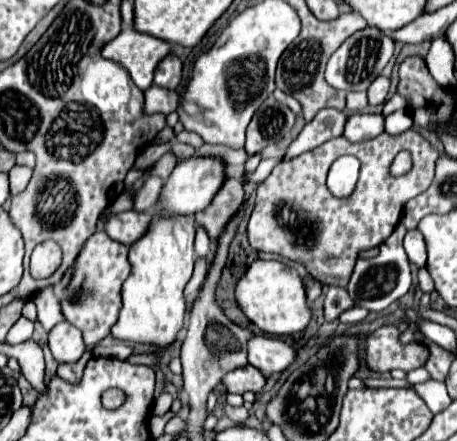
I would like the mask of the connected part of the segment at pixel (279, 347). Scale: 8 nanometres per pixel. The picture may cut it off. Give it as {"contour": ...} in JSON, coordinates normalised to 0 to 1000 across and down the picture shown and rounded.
{"contour":[[[556,762],[551,776],[543,776],[543,821],[565,834],[578,857],[630,839],[648,821],[648,812],[652,794],[613,766]]]}

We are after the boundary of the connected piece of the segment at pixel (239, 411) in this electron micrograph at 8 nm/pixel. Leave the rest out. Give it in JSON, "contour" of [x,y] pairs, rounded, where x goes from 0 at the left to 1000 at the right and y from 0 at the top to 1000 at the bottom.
{"contour":[[[490,916],[490,939],[495,939],[503,952],[512,952],[516,961],[534,961],[538,948],[543,948],[543,930],[538,930],[534,921],[512,925],[512,921],[503,921],[503,916]]]}

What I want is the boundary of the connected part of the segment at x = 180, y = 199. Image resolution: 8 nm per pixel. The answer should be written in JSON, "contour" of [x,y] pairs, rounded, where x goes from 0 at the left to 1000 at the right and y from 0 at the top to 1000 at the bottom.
{"contour":[[[420,354],[394,372],[385,372],[381,390],[372,395],[372,404],[359,417],[354,444],[337,472],[341,485],[429,485],[438,476],[446,476],[464,449],[473,444],[473,435],[481,431],[481,422],[495,408],[495,372],[486,358],[468,358],[468,354]]]}

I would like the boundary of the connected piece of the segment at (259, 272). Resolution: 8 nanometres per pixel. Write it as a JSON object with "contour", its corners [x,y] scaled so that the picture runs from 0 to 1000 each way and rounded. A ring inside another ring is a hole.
{"contour":[[[560,585],[538,617],[521,630],[512,653],[516,685],[530,712],[560,735],[582,757],[643,757],[661,753],[678,730],[678,698],[670,685],[665,649],[656,626],[635,603],[604,590],[569,590]]]}

